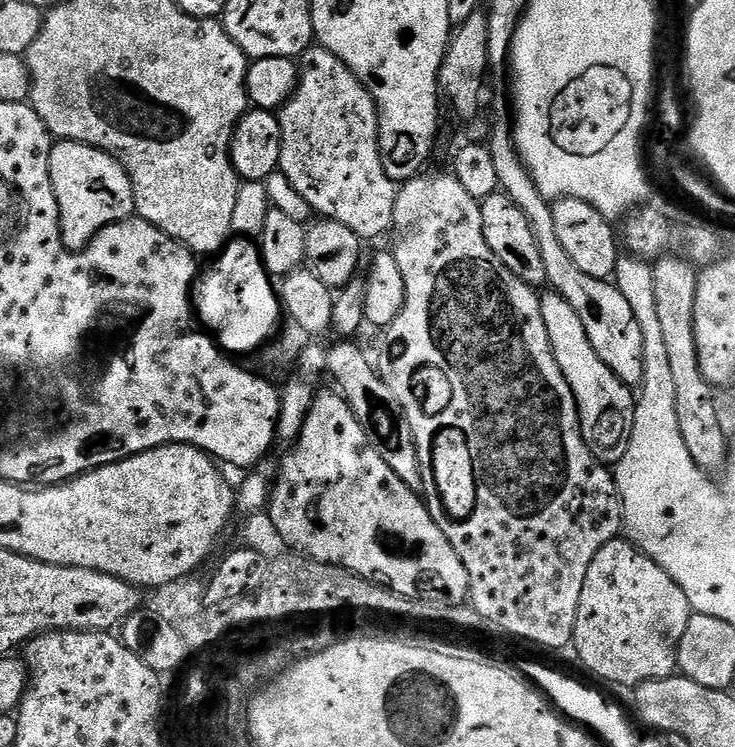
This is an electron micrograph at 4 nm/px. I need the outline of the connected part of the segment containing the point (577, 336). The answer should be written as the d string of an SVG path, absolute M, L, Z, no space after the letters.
M548 290L540 296L540 305L542 322L546 322L546 334L550 334L550 346L554 350L554 362L558 362L558 370L562 370L574 394L582 438L597 462L604 466L615 466L630 446L637 397L633 389L622 383L614 370L610 370L610 366L606 366L606 362L594 354L594 346L590 346L590 338L586 338L582 318L578 318L574 306L570 306L566 298Z

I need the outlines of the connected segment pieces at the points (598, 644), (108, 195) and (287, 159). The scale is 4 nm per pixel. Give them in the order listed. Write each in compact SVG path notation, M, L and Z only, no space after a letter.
M617 538L606 542L594 562L590 562L590 570L586 573L586 582L582 585L582 598L578 601L578 618L574 626L572 644L580 655L580 660L600 680L609 680L612 684L632 684L639 686L648 680L664 680L677 671L676 651L682 642L682 634L686 634L686 622L694 615L690 602L646 553L640 551L631 540Z
M73 140L53 143L50 182L60 211L60 240L72 252L81 252L103 228L127 220L136 211L134 186L116 158L89 144Z
M319 46L309 48L302 57L302 71L299 73L299 84L296 87L296 91L279 109L278 117L281 126L281 160L278 170L282 174L286 174L286 178L290 178L290 186L294 186L294 190L298 190L298 194L302 194L302 198L306 198L306 202L310 202L313 213L319 214L326 220L342 222L342 226L348 226L350 230L354 230L354 234L358 234L361 241L364 242L374 239L375 236L382 235L387 228L389 231L393 227L392 219L396 213L398 184L397 181L388 177L386 170L382 166L380 115L376 113L376 103L372 100L372 95L364 89L360 79L341 60L334 58L334 54L330 54Z

